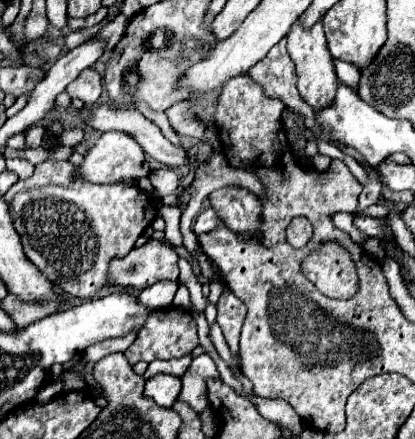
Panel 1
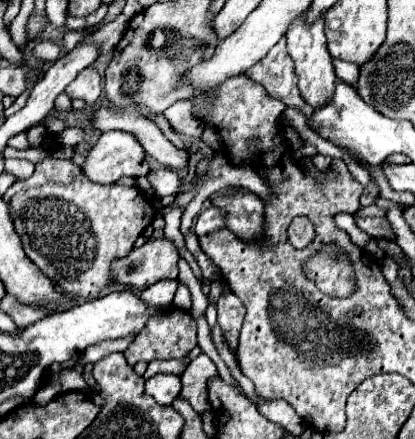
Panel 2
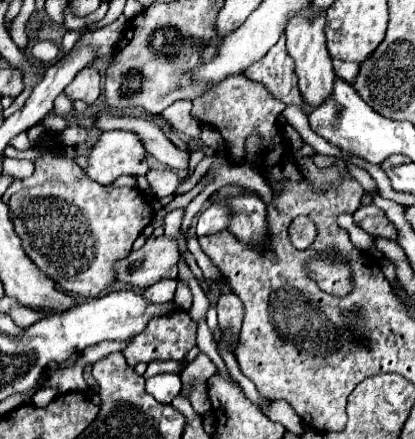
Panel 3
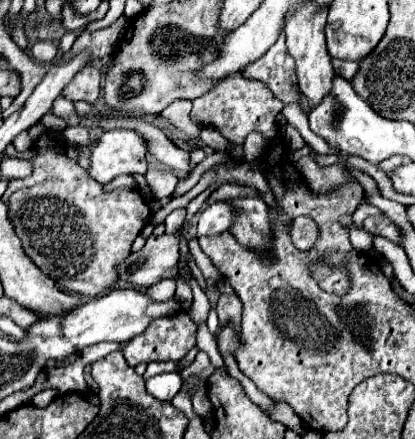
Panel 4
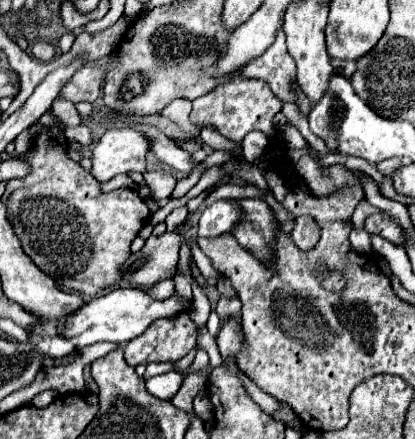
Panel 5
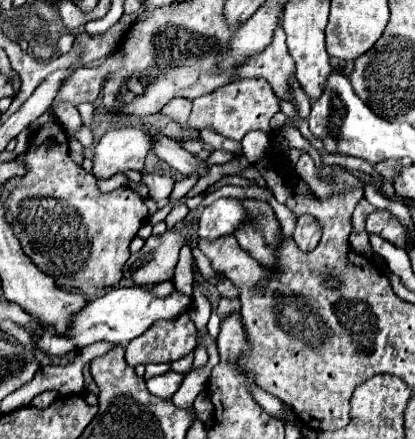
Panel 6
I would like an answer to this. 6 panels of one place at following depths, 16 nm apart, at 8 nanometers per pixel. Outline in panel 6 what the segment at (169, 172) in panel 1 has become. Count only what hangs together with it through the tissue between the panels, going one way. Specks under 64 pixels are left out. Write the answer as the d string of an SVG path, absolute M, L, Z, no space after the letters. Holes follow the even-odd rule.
M146 174L146 188L148 188L148 198L154 202L168 198L174 186L172 176L160 176L160 174Z

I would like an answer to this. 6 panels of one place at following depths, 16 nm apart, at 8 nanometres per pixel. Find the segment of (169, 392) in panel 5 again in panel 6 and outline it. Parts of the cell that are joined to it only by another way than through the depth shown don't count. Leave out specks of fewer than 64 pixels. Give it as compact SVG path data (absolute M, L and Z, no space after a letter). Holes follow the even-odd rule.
M166 372L166 374L160 374L160 376L154 376L150 378L146 384L148 384L148 390L160 398L172 398L172 394L180 388L184 376L178 374L178 372Z

